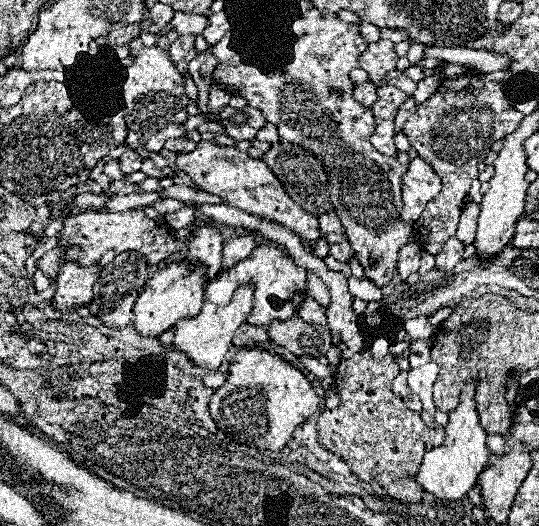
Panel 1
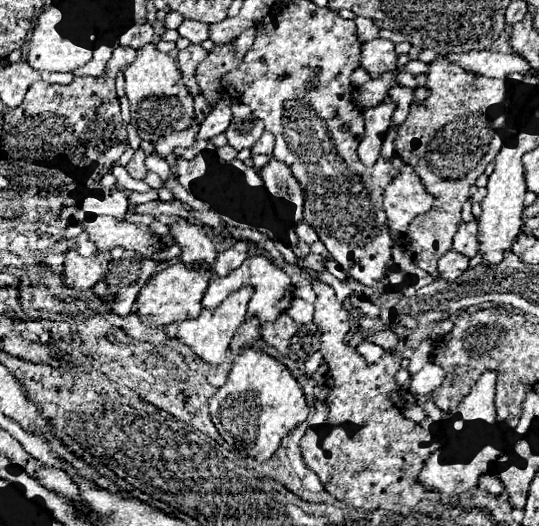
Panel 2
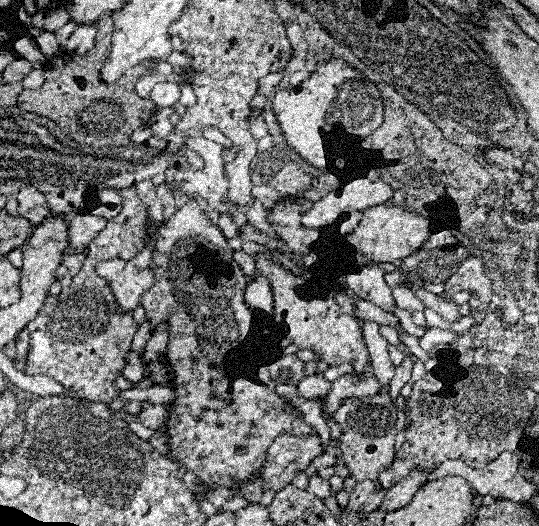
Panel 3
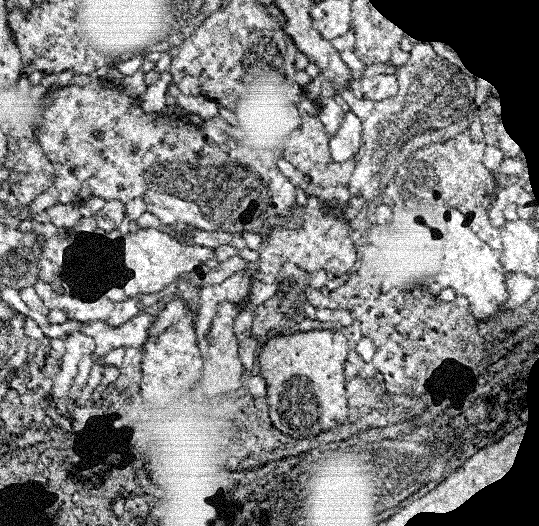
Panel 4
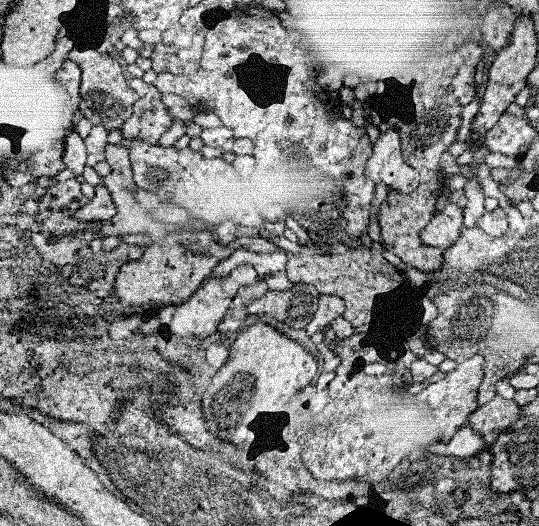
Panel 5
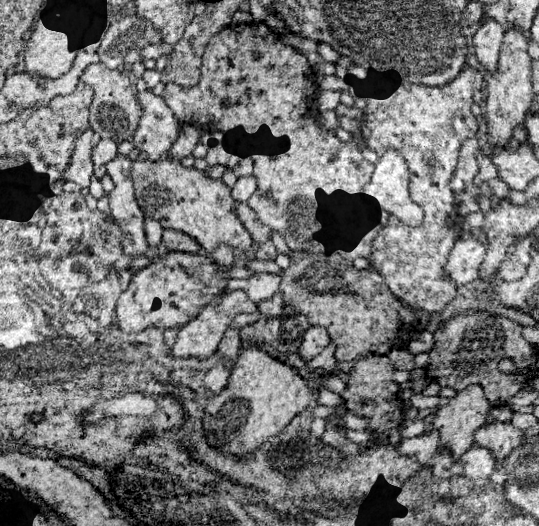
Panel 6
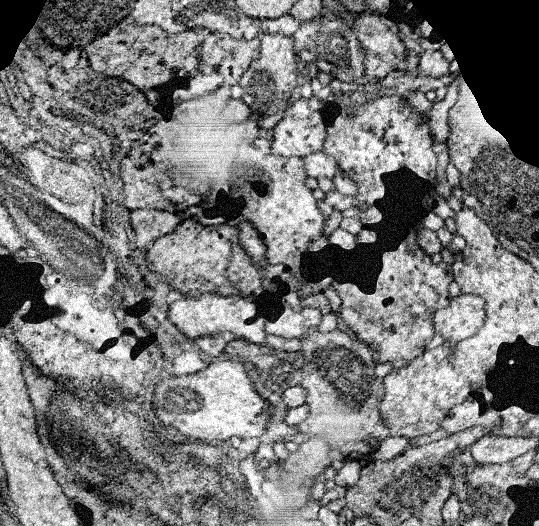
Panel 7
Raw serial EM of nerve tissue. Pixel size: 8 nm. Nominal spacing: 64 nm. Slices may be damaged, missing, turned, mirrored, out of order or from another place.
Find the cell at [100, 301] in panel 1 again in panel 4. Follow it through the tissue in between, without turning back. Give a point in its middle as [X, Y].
[122, 403]

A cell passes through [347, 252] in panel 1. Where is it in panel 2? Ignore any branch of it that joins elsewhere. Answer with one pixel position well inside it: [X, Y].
[312, 262]

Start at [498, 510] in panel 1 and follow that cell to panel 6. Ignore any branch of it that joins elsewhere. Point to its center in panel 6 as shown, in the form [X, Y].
[498, 436]

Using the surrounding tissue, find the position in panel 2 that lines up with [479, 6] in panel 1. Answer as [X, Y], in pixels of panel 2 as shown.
[483, 8]

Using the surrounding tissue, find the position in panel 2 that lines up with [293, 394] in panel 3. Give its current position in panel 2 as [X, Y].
[236, 109]

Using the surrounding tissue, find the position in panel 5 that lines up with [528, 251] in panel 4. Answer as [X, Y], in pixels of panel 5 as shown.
[494, 428]

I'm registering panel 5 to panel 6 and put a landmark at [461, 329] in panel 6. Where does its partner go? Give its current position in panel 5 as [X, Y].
[457, 291]

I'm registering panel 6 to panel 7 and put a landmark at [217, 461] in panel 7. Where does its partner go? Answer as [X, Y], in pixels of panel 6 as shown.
[296, 442]

